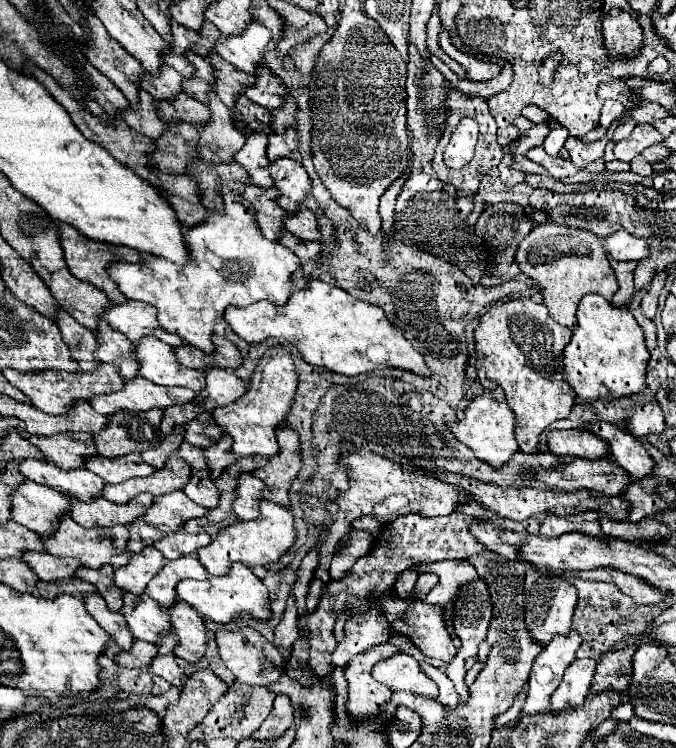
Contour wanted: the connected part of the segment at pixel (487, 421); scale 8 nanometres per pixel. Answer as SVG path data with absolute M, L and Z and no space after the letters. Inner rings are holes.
M500 388L496 390L486 390L482 396L474 398L470 406L464 410L464 420L458 424L448 426L450 432L456 436L458 442L466 444L470 450L474 450L474 456L492 468L504 466L516 452L518 452L518 442L514 436L516 430L516 420L514 412L508 408L504 400L504 392Z

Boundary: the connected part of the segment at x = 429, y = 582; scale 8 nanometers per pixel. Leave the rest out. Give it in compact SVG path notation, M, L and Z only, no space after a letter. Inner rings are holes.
M428 572L426 576L420 576L420 578L416 580L414 590L412 590L414 598L416 598L416 600L424 600L426 594L432 590L432 586L436 586L436 582L438 582L438 576L434 576L432 572Z

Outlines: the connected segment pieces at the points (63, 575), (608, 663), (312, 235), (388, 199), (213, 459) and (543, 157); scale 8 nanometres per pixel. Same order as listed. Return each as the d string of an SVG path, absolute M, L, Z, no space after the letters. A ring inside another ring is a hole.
M28 552L24 556L26 564L40 576L44 582L54 582L54 580L68 580L76 576L76 570L82 568L78 560L72 558L54 558L50 554L38 554L38 552Z
M626 648L626 650L604 654L598 660L598 666L596 666L596 672L594 672L592 688L590 690L594 694L606 692L606 690L628 694L634 652L636 652L634 648Z
M306 206L300 208L300 214L296 214L296 216L290 214L290 218L284 218L284 226L290 234L294 234L302 240L316 240L316 242L322 240L316 212L308 210Z
M404 178L396 180L388 190L386 194L380 198L380 216L382 216L382 232L388 236L390 230L392 230L392 216L394 216L394 204L396 204L396 196L400 194L402 190L402 184L404 184Z
M224 436L220 442L216 442L210 448L206 448L204 454L206 454L210 470L216 474L216 478L220 478L232 464L236 464L236 456L232 452L230 436Z
M528 152L526 158L530 158L532 162L540 164L540 166L544 166L552 178L564 178L564 176L572 176L572 174L578 172L578 168L570 160L564 160L560 156L552 158L546 152Z

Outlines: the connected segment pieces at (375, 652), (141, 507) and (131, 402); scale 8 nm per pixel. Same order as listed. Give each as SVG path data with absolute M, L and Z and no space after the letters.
M389 641L370 648L352 658L348 664L346 680L348 680L348 714L352 720L364 720L368 716L378 714L386 700L392 696L392 690L371 676L371 670L376 662L398 653L399 649Z
M140 494L134 500L130 500L128 504L114 504L104 498L98 498L88 504L70 500L70 504L72 504L70 516L84 528L96 528L96 526L110 528L116 524L126 526L126 524L130 524L130 520L142 518L152 502L154 502L154 496L148 496L148 494Z
M136 376L132 380L126 380L120 392L94 396L90 400L90 406L104 416L112 416L112 412L118 412L118 410L136 410L136 412L144 412L152 408L164 410L174 404L188 404L190 400L194 400L194 396L196 396L194 390L178 388L178 386L174 388L158 386L146 378Z

